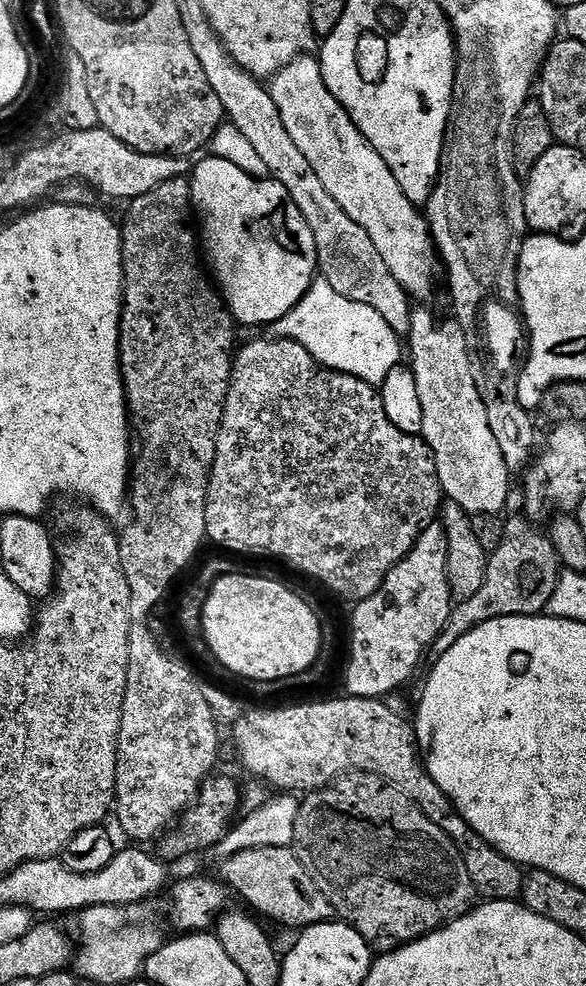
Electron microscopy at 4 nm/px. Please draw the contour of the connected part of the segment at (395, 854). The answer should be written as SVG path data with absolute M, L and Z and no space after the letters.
M349 772L300 800L292 848L310 878L332 903L333 913L376 950L412 944L471 912L477 903L470 870L445 832L392 784L369 772Z

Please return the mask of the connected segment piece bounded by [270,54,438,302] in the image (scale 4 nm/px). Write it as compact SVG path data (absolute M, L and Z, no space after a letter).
M305 54L294 63L287 64L279 74L271 77L270 91L274 106L278 106L278 114L282 114L282 122L290 133L290 138L294 138L298 150L302 150L302 155L306 157L306 162L310 162L314 174L318 174L322 186L330 190L330 198L334 198L334 202L338 202L338 206L342 206L342 210L346 210L346 214L350 214L350 218L354 218L354 222L358 222L358 226L362 226L362 230L370 234L370 242L374 242L378 254L382 254L386 261L390 274L398 278L398 282L408 291L409 297L424 302L436 284L435 278L432 277L432 267L438 264L438 249L425 213L412 204L406 194L402 194L402 186L398 186L398 178L394 178L390 166L382 162L378 150L374 150L374 146L370 146L358 126L354 126L350 114L338 102L338 98L330 94L322 78L319 59L315 55Z

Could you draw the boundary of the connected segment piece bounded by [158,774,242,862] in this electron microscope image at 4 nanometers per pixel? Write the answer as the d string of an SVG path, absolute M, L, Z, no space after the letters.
M213 775L205 780L192 807L180 817L178 823L159 841L158 855L165 862L180 860L191 852L200 852L203 848L215 849L229 828L236 823L242 812L242 788L228 776Z

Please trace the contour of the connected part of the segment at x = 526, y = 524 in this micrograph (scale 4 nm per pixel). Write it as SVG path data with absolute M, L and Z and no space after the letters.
M509 515L505 519L506 534L502 534L498 550L494 550L488 557L486 582L482 582L482 590L478 590L474 598L459 601L453 607L448 625L432 643L433 653L439 654L450 650L450 646L454 646L458 638L470 634L470 630L494 618L539 616L547 609L550 598L558 586L562 565L556 547L552 545L551 535L541 525L533 524L527 515L519 515Z

